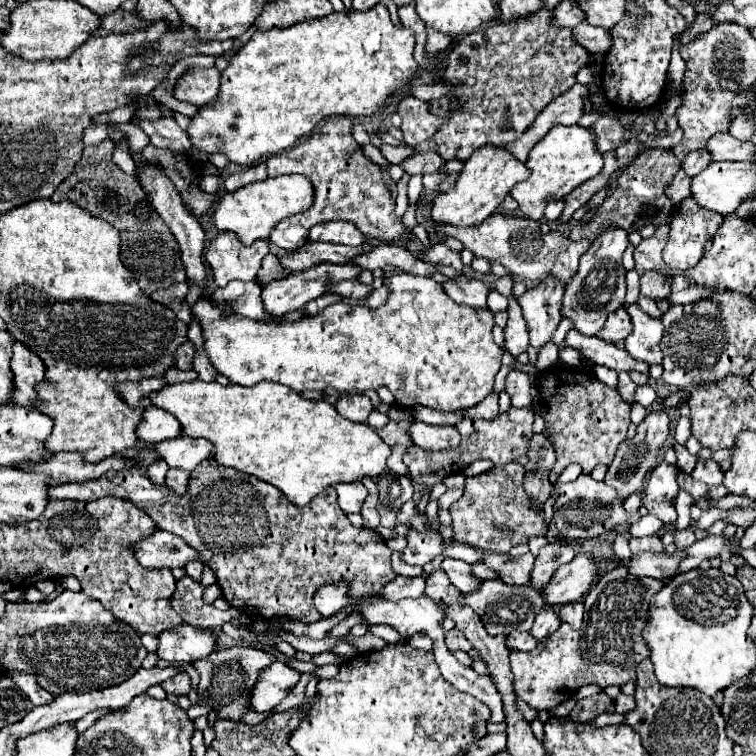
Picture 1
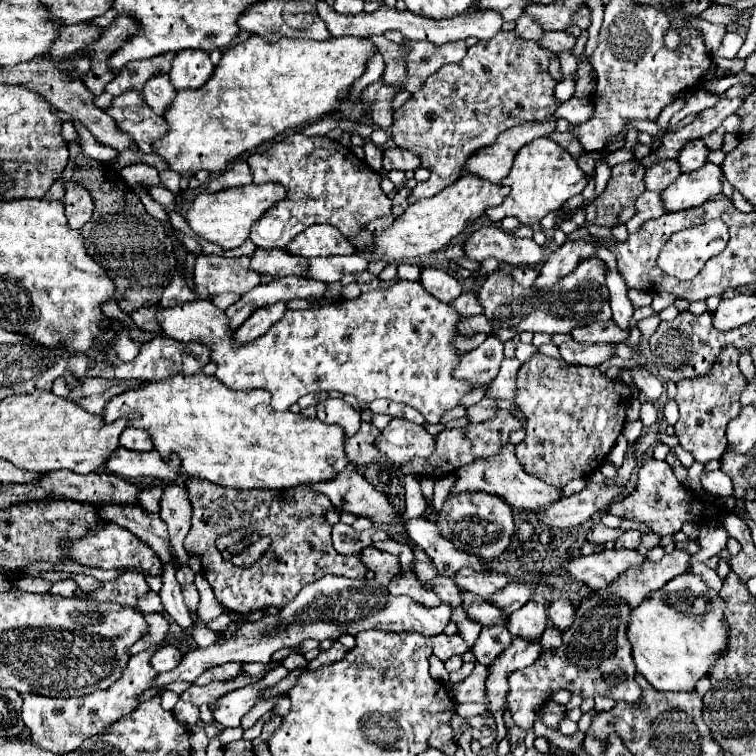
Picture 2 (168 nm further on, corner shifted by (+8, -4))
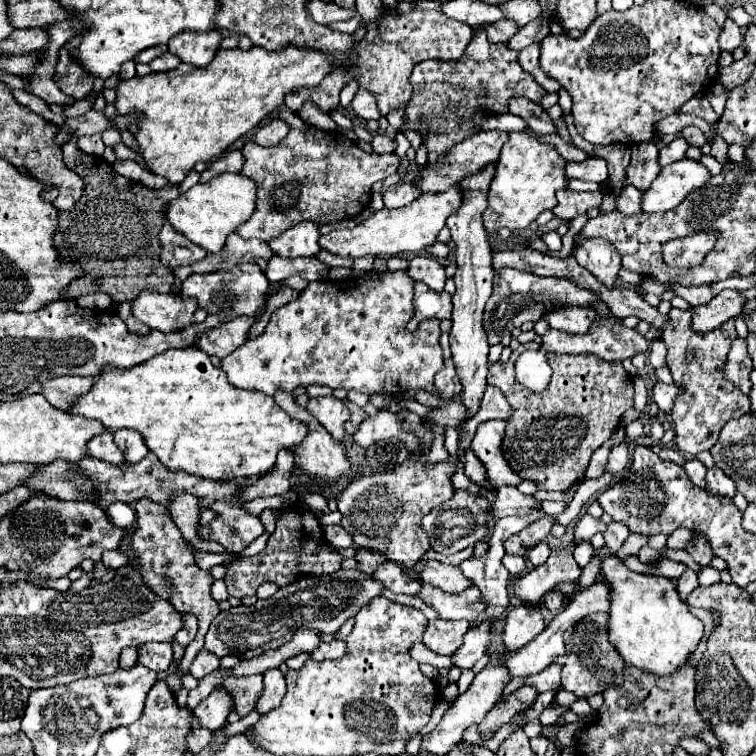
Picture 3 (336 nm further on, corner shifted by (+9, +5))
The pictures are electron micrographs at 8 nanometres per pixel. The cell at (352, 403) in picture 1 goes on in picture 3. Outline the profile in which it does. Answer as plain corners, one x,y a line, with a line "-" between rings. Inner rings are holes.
333,395
327,397
313,397
307,403
307,411
331,433
333,439
341,439
345,435
345,421
349,419
349,409
341,399

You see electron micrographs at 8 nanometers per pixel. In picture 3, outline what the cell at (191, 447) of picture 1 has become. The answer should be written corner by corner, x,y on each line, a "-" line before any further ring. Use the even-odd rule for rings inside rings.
101,433
95,435
89,443
87,443
87,455
105,463
121,463
121,453
117,453
117,445
113,445
113,435
111,433

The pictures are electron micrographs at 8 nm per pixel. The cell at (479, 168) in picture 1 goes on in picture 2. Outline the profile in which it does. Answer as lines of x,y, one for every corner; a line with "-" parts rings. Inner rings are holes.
466,174
464,178
458,178
458,182
446,186
436,196
422,198
410,204
408,210
402,216
398,216
390,228
386,228
382,234
376,234
376,254
400,262
406,258
436,252
448,246
452,238
462,234
472,222
484,216
486,208
502,204
506,194
510,194
510,186
492,184
474,174

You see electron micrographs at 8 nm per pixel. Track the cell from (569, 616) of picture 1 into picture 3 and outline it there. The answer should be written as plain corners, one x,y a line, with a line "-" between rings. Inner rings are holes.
553,589
549,591
545,597
543,597
543,605
551,611
551,613
557,613
565,603
565,595
559,591
559,589

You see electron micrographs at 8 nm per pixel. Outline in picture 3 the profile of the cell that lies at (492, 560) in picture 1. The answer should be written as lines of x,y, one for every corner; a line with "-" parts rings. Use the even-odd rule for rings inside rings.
429,559
425,563
423,571
419,573
419,579
423,583
429,583
429,585
441,589
443,593
461,593
463,589
467,589
471,585
471,581
461,573
461,569
457,565
443,565
433,559

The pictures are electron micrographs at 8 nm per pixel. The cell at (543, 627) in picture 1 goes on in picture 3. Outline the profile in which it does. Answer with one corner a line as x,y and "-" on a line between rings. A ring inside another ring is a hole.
489,663
479,675
475,675
471,687
467,689
467,693
459,695
455,699
455,703
451,705
451,709
443,715
441,723
429,733
425,735
423,743
421,743
421,751
427,753
437,753
437,755
445,755
449,753
449,749
463,737
463,731
471,725
471,723
481,723
485,717
485,711
491,709
491,705
495,705
501,699
501,693
505,689
505,685
509,683
509,673
501,663

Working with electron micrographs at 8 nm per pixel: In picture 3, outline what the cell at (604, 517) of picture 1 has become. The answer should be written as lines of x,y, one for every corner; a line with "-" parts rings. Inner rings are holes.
485,421
477,427
477,433
471,441
473,453
483,461
489,481
495,489
501,485
519,485
521,477
505,465
505,457
501,453
501,437
505,433
505,421

